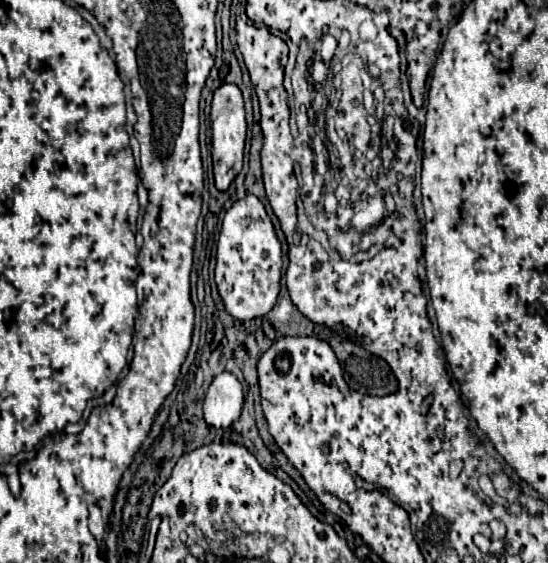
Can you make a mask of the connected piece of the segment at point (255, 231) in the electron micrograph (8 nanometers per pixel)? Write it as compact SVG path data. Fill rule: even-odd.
M246 196L226 212L220 238L218 238L218 262L214 277L218 291L226 310L230 312L232 298L232 316L236 320L254 320L268 314L280 292L282 276L282 246L274 232L274 226L264 210L264 204L256 196ZM250 296L256 296L258 302L250 302Z

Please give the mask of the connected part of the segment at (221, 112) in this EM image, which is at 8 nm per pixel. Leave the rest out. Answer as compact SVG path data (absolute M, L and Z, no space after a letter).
M222 84L214 92L212 100L212 160L214 160L214 180L218 190L228 190L232 180L242 170L242 156L246 144L246 114L244 114L244 100L242 92L236 84Z

